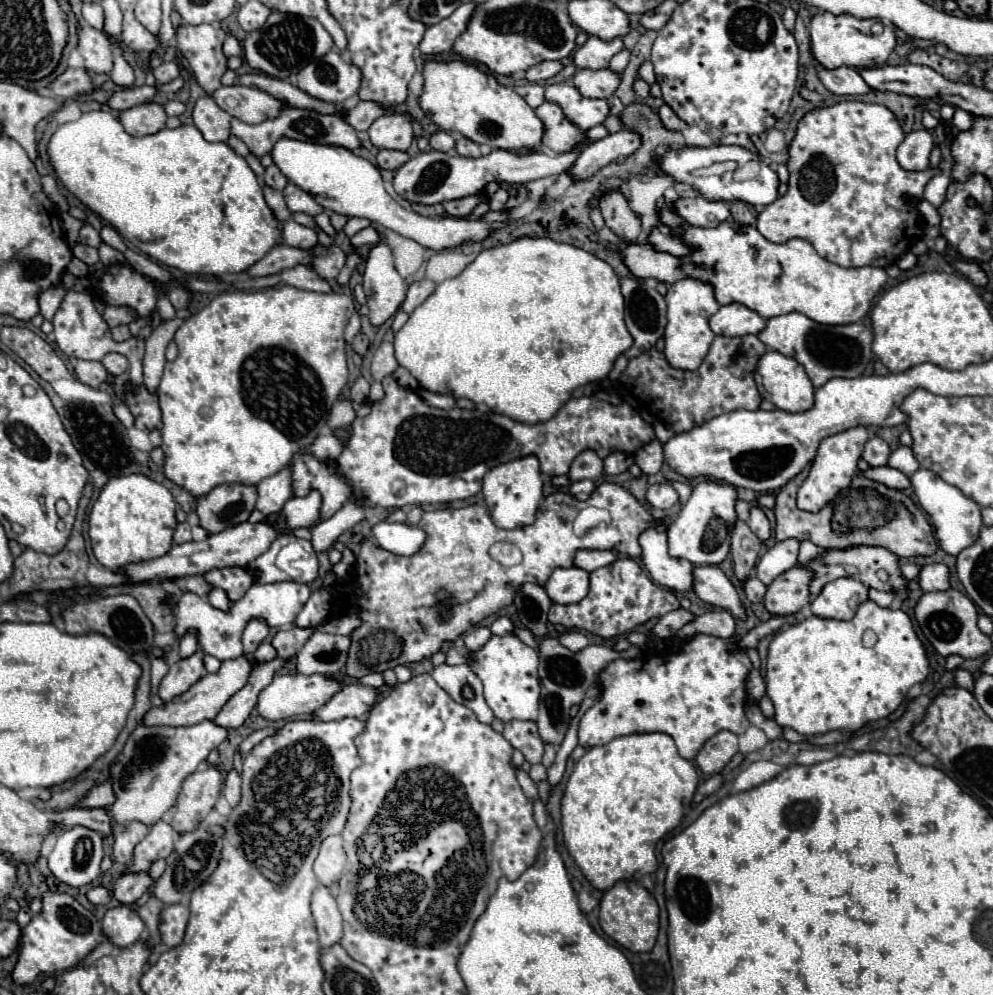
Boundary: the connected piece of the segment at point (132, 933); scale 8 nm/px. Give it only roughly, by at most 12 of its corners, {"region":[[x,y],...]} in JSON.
{"region":[[128,905],[108,909],[106,937],[130,947],[144,935],[140,915]]}

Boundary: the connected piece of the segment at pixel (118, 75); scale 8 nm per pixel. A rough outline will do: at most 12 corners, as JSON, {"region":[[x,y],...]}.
{"region":[[114,43],[112,81],[130,87],[134,71],[124,61],[118,43]]}

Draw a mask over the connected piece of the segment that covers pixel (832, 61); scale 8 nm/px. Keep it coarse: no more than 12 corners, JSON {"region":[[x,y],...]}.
{"region":[[818,13],[812,53],[824,67],[878,67],[896,47],[878,19]]}

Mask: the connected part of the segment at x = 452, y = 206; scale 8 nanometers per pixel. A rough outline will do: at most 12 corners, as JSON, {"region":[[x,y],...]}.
{"region":[[478,195],[444,201],[452,217],[468,217],[476,205],[484,201]]}

